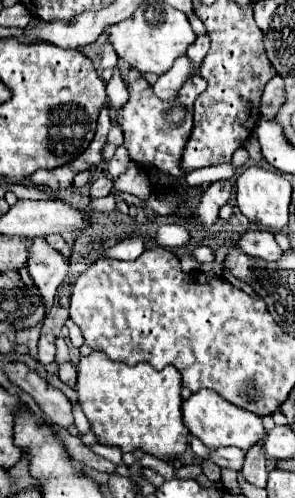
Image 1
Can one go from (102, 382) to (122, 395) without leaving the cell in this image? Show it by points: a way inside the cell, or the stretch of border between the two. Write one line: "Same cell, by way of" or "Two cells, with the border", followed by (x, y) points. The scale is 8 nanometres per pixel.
Same cell, by way of (112, 389)

